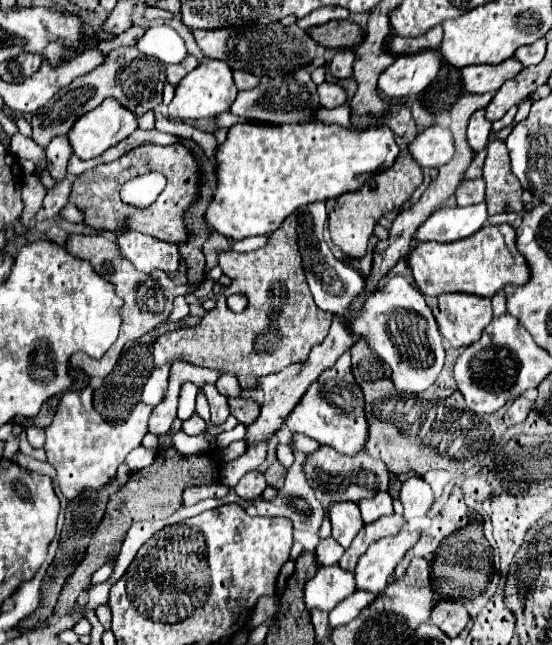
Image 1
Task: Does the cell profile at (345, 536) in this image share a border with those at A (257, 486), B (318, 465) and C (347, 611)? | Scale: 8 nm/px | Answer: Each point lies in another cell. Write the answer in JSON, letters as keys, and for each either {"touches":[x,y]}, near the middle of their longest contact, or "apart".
{"A":"apart","B":{"touches":[344,502]},"C":"apart"}

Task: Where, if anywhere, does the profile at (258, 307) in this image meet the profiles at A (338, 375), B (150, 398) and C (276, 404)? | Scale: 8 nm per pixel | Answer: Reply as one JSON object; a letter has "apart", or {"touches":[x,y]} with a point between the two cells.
{"A":"apart","B":{"touches":[163,366]},"C":{"touches":[300,361]}}

